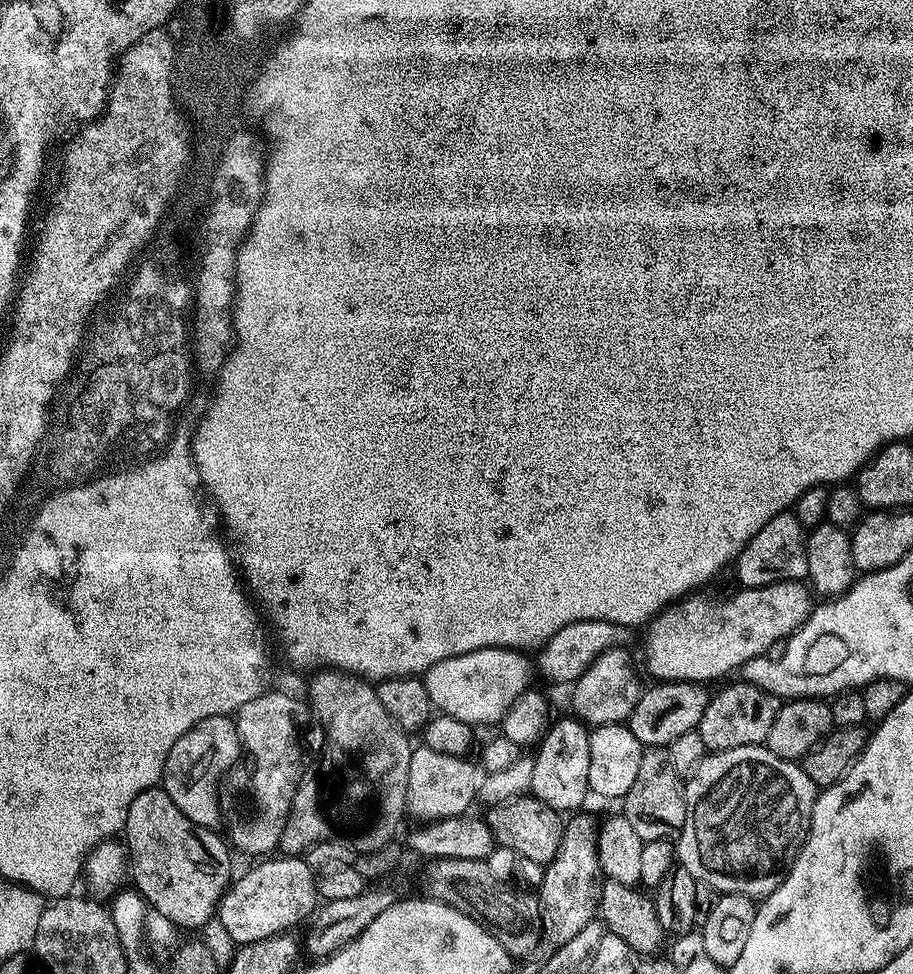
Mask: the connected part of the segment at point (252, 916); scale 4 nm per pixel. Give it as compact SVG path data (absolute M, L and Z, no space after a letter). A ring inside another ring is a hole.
M281 855L280 860L272 859L276 858L261 859L253 863L256 865L245 876L237 875L220 900L218 921L237 945L287 933L317 911L318 876L312 873L311 866L300 856Z

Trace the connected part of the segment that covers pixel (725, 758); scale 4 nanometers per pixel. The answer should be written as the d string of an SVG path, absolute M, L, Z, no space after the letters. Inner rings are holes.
M764 744L734 746L730 750L722 750L706 755L687 777L684 785L686 822L684 827L679 829L678 839L675 841L679 867L690 870L690 874L696 881L701 885L709 884L710 887L717 888L717 893L720 894L735 894L753 898L763 898L770 895L784 881L788 869L792 867L792 863L796 861L796 855L799 854L806 842L808 831L812 828L812 811L817 795L816 783L809 778L797 761L778 758L778 754L771 752Z

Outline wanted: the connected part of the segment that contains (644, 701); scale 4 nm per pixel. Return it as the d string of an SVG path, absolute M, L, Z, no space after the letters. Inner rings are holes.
M670 680L653 683L653 688L641 691L637 705L626 721L629 730L645 746L669 746L687 732L699 729L702 714L710 699L703 683L694 680Z

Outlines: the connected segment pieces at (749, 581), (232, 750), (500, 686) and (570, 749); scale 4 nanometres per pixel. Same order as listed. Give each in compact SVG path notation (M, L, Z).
M791 511L778 514L750 538L747 546L740 551L734 561L740 588L770 586L783 580L800 582L808 575L806 566L806 529Z
M207 716L174 742L174 750L170 750L170 758L164 767L162 787L170 794L178 810L185 812L194 823L204 824L204 788L212 784L212 776L208 772L227 773L241 756L242 745L235 723L226 716Z
M479 648L470 654L442 659L423 673L433 707L442 714L466 722L473 728L501 723L510 706L529 689L530 662L523 651L512 648Z
M571 719L557 724L555 721L539 741L534 752L534 778L530 789L535 799L546 802L546 806L561 814L575 813L579 809L576 807L590 796L590 732L579 719Z

